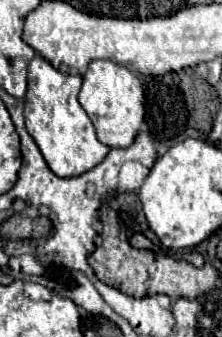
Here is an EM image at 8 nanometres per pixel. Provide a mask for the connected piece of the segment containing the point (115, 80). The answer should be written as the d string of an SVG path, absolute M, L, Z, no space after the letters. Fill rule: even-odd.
M112 60L90 62L88 72L84 74L84 84L80 88L78 102L90 116L98 140L110 148L128 148L134 142L146 114L144 88L140 80L128 68Z

